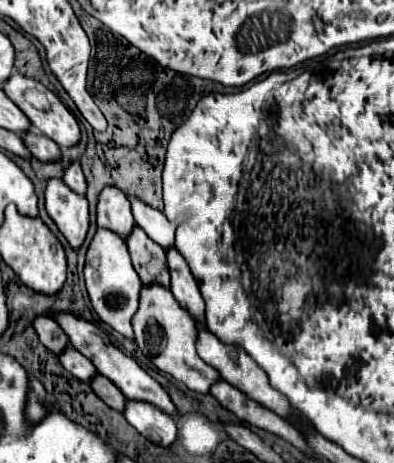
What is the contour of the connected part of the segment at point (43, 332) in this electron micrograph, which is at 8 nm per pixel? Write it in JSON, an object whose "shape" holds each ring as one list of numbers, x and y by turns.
{"shape":[[39,314,39,316,33,318,33,328,37,330,39,340,41,340,49,350,53,350,55,354,59,354,59,352,69,344,67,334,61,332,59,324,55,324,55,320,49,318,49,316,45,316,45,314]]}

